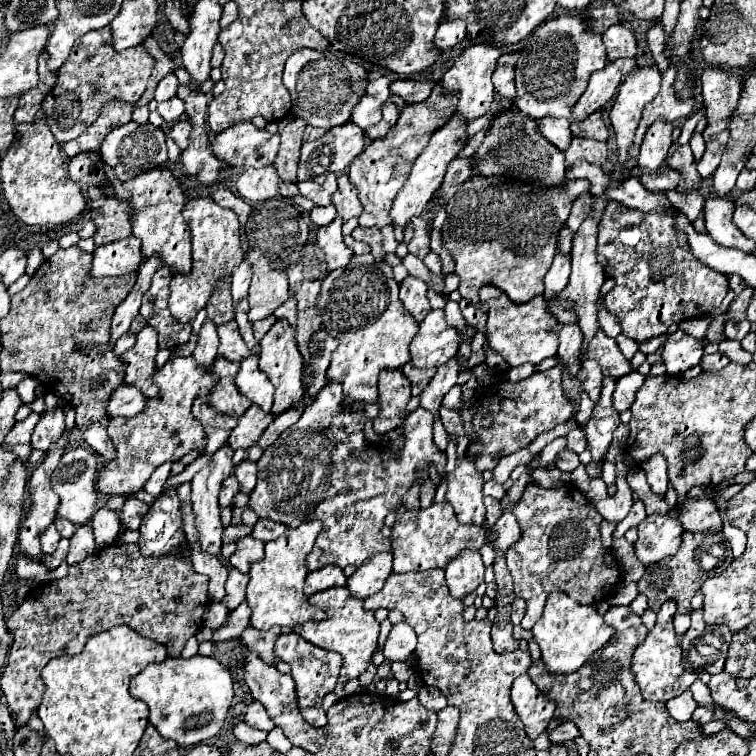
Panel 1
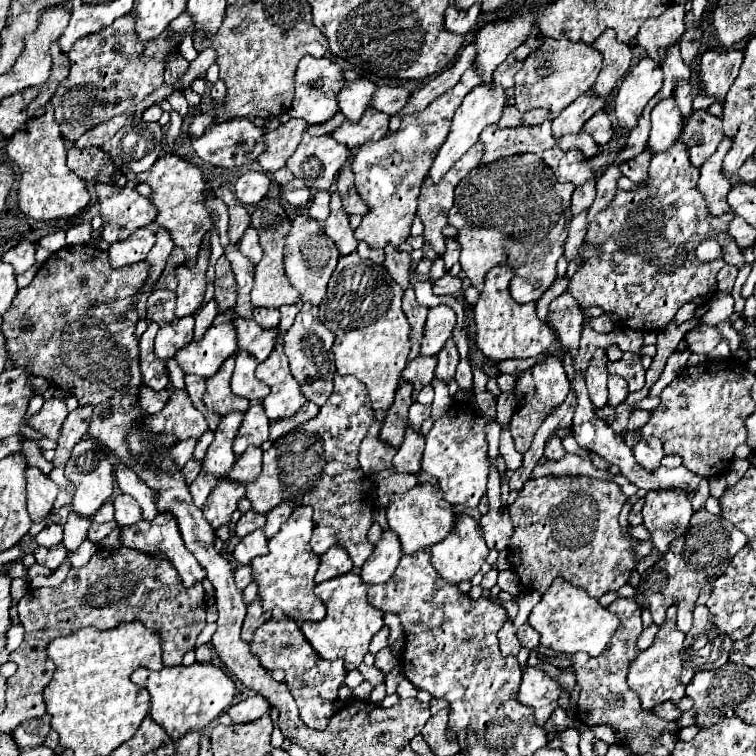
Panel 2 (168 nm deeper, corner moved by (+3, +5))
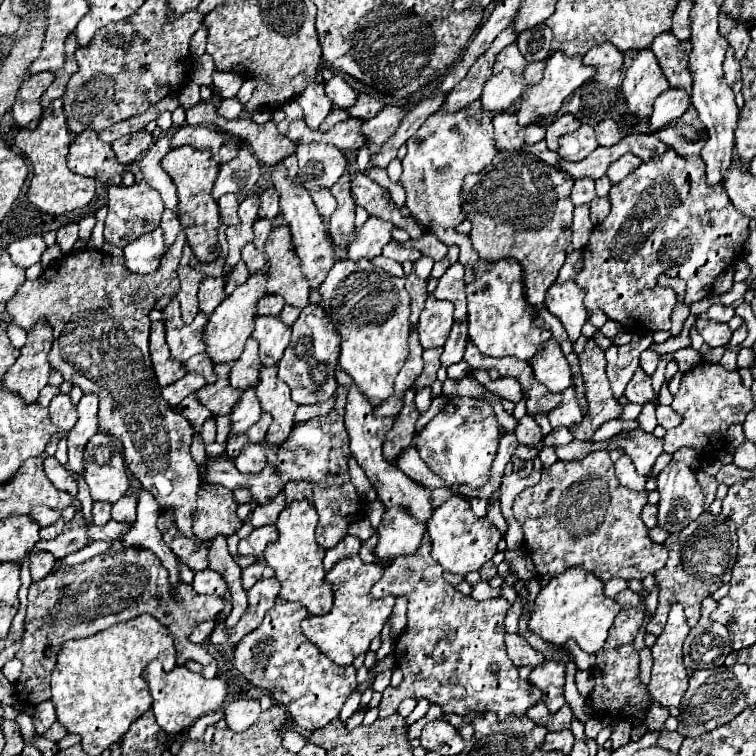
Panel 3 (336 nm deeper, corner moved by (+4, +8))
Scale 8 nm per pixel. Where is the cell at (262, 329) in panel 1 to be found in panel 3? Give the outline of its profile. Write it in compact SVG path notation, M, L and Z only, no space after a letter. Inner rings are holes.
M264 296L258 302L258 314L270 314L270 316L278 316L282 310L284 302L280 296Z

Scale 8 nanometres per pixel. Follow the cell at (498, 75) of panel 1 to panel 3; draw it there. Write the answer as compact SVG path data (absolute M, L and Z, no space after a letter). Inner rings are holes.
M512 44L512 46L506 46L506 48L496 56L494 72L498 74L498 72L502 72L504 68L508 68L508 70L512 70L514 74L522 74L522 72L526 70L526 66L528 66L526 58L520 54L518 46Z

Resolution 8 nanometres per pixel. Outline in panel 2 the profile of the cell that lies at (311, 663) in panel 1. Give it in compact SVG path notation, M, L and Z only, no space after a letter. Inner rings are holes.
M283 617L283 619L269 619L265 621L251 639L251 653L259 659L261 667L267 671L283 669L285 671L285 685L289 687L291 695L295 697L301 709L301 721L315 731L323 731L329 725L333 711L333 703L339 697L339 687L345 681L345 667L337 661L321 659L315 649L309 645L305 635L301 633L297 621Z

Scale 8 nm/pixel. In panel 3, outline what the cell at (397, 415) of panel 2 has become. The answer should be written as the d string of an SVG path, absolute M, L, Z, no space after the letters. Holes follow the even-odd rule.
M408 388L404 392L404 406L400 410L400 414L396 416L396 422L392 426L392 430L386 434L386 442L384 442L384 458L388 462L394 462L394 458L400 454L400 450L408 448L412 444L412 436L414 436L414 424L418 420L418 410L414 406L414 388Z

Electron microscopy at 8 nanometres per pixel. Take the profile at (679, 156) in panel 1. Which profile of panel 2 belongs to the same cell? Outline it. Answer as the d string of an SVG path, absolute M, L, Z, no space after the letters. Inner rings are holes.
M677 141L665 153L653 155L649 181L641 183L641 187L633 191L617 189L615 199L609 203L609 207L597 213L597 217L591 221L585 237L585 243L597 245L599 253L581 265L567 289L573 297L577 297L583 309L597 305L605 313L615 313L627 327L635 331L661 331L669 321L673 321L681 305L689 301L701 305L713 295L713 291L717 291L715 275L725 265L723 257L703 263L695 257L695 249L703 239L713 239L721 231L728 232L729 223L735 215L729 213L713 217L705 205L705 197L701 197L701 191L697 189L697 177L699 169L691 165L685 145Z

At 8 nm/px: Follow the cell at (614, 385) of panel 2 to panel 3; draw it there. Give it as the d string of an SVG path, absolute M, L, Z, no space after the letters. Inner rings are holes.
M644 332L644 334L634 334L630 344L624 346L616 346L612 344L606 350L606 374L608 380L612 384L612 392L616 398L620 398L624 394L626 384L630 382L634 370L638 368L638 356L652 344L652 332Z

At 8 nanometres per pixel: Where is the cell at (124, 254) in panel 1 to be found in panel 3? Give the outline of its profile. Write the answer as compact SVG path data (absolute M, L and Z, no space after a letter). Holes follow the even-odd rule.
M156 228L152 234L144 234L142 238L136 238L128 246L124 246L124 264L132 272L148 274L156 270L164 252L166 250L164 250L162 230Z

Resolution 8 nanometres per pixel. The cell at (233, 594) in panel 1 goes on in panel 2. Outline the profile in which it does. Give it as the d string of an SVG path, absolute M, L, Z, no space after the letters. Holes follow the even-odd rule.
M249 565L235 569L235 585L239 589L245 589L251 581L253 581L253 575L251 575L251 567Z

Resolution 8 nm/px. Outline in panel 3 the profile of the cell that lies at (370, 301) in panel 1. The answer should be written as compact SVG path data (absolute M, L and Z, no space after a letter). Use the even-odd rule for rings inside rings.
M344 258L334 264L326 280L320 286L322 302L320 306L328 314L336 332L342 336L340 344L340 366L342 370L360 386L366 400L386 400L394 392L394 378L400 372L408 356L408 332L410 332L410 296L404 290L406 278L392 276L382 268L374 266L370 260L350 260Z

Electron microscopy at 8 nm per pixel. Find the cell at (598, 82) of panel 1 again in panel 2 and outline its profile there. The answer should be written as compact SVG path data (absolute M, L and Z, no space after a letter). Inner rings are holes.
M581 95L577 97L577 101L573 101L571 105L567 105L557 119L553 119L553 137L559 139L567 133L577 133L583 129L585 121L589 121L589 117L593 117L597 111L601 111L605 105L605 101L597 99L595 95Z

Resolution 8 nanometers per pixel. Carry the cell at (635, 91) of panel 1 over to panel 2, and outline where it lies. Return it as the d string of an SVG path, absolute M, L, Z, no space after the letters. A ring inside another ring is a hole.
M649 57L641 59L621 81L619 91L615 95L615 115L619 125L625 129L633 129L645 105L659 93L661 85L663 85L661 67Z

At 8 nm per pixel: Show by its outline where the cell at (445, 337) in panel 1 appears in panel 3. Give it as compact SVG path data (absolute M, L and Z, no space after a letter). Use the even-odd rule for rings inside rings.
M428 296L424 310L420 314L420 322L418 322L422 348L444 346L452 324L454 324L452 304L448 300L436 300L434 296Z

